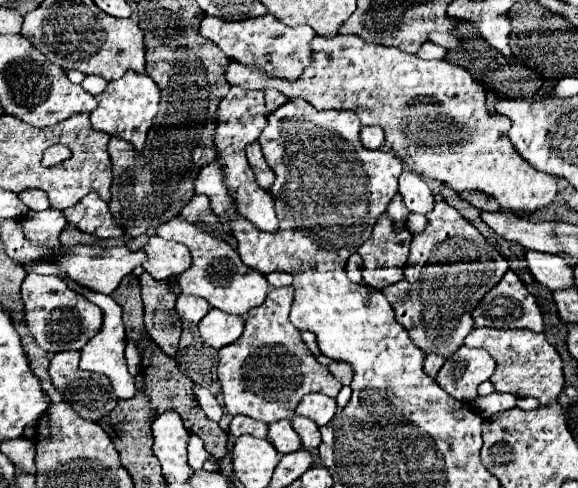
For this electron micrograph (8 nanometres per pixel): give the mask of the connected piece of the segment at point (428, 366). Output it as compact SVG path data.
M426 355L426 361L424 361L424 373L432 379L436 379L436 373L440 371L440 365L444 363L444 357L440 355Z

